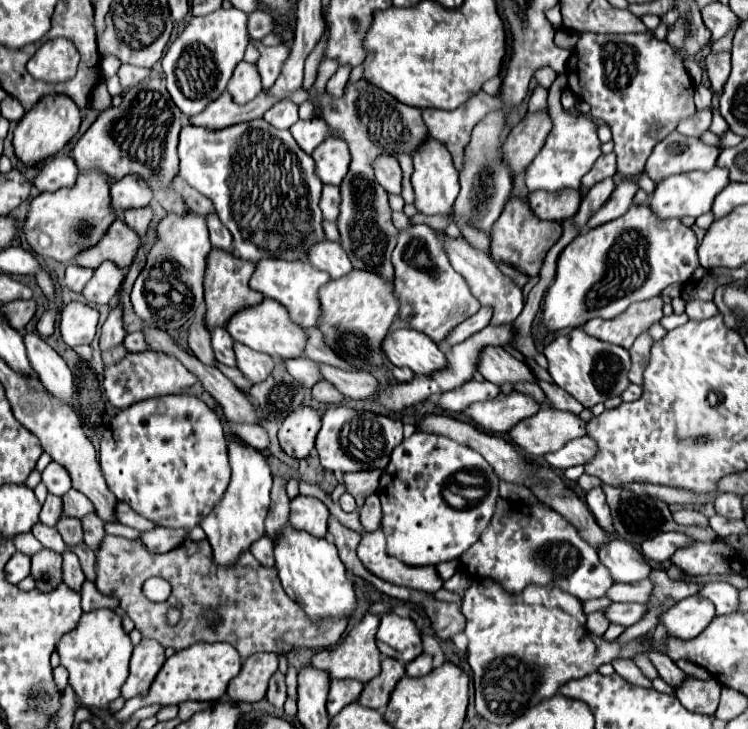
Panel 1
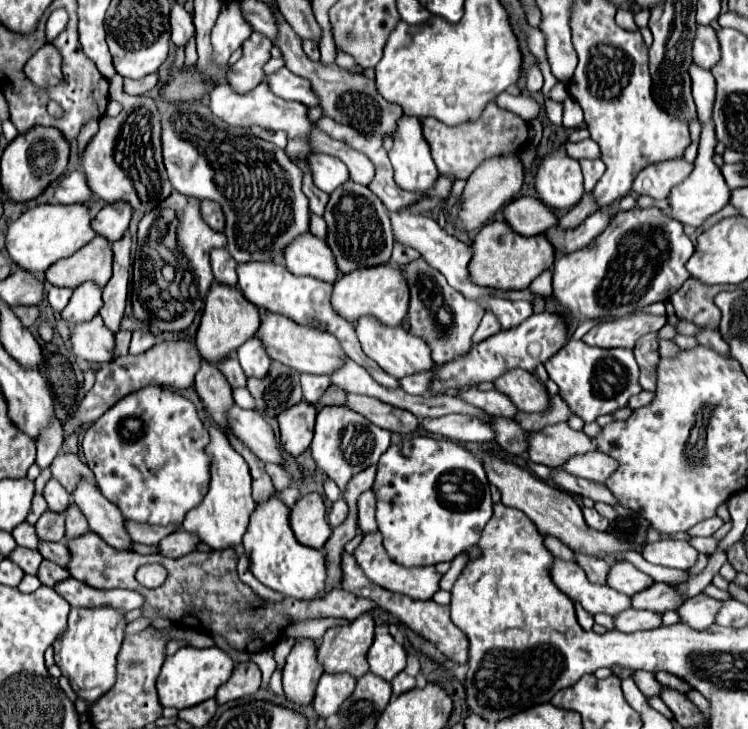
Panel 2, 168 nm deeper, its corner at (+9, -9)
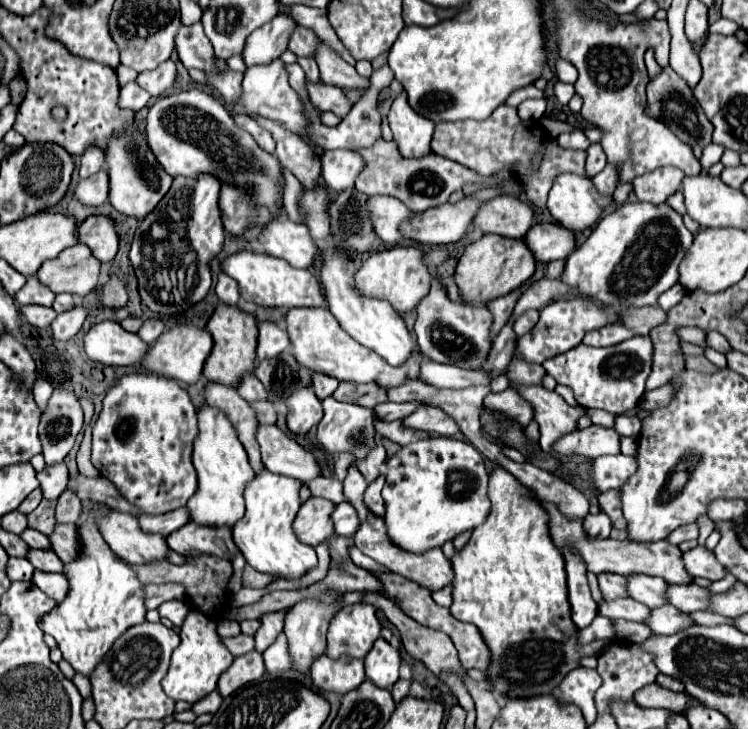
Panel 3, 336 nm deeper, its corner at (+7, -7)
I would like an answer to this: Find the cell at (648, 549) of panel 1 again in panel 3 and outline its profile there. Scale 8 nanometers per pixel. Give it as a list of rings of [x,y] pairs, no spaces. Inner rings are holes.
[[[702,546],[688,550],[682,558],[684,558],[684,566],[688,574],[692,576],[704,576],[710,580],[722,580],[726,576],[726,568],[716,560],[716,556],[710,550]]]

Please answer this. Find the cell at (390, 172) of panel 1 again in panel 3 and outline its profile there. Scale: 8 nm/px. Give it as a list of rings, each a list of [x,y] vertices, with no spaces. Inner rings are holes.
[[[276,58],[264,66],[250,66],[244,74],[244,82],[242,82],[242,98],[238,104],[228,106],[230,114],[246,114],[246,116],[264,116],[264,118],[272,118],[278,122],[284,122],[284,126],[288,126],[288,130],[300,134],[300,136],[308,136],[308,118],[304,114],[304,108],[300,104],[298,94],[290,88],[288,84],[288,72],[286,72],[286,64]]]

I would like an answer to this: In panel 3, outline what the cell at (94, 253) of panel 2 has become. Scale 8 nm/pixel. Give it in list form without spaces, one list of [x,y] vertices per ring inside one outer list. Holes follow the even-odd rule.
[[[74,244],[58,258],[52,258],[40,266],[36,278],[48,286],[54,294],[68,292],[86,296],[98,286],[102,264],[92,258],[92,252],[84,244]]]

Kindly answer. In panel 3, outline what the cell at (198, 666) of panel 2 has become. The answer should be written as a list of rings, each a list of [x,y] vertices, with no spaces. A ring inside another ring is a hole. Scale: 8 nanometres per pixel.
[[[200,610],[188,612],[188,616],[180,628],[180,638],[182,638],[182,642],[172,654],[172,664],[170,664],[166,678],[162,680],[162,688],[170,698],[186,700],[186,702],[194,704],[216,688],[218,676],[232,664],[234,656],[222,644],[220,636],[216,632],[216,620],[206,616]]]

